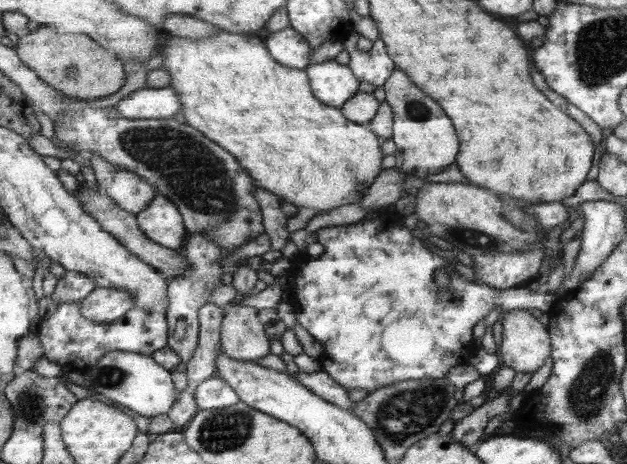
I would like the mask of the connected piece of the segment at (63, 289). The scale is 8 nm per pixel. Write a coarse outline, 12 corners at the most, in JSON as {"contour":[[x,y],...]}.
{"contour":[[66,271],[50,298],[80,302],[96,290],[93,279]]}

